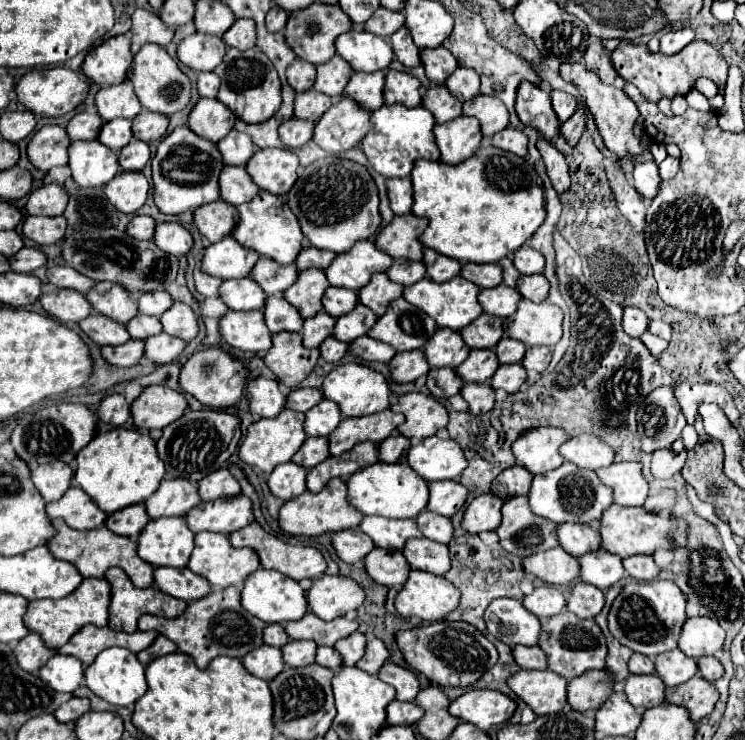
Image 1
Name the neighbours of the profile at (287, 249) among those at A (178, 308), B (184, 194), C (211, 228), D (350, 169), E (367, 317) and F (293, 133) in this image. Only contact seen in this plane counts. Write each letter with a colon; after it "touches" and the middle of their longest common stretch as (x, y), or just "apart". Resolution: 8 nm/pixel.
A: apart
B: apart
C: touches (237, 220)
D: touches (296, 218)
E: apart
F: apart

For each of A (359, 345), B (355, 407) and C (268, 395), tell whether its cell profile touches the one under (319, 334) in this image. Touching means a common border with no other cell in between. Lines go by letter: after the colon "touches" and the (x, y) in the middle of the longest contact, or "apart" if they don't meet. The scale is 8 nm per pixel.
A: apart
B: apart
C: apart

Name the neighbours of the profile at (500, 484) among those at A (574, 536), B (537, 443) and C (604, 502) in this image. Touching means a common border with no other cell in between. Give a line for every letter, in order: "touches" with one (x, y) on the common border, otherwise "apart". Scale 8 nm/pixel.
A: apart
B: touches (525, 468)
C: touches (530, 484)

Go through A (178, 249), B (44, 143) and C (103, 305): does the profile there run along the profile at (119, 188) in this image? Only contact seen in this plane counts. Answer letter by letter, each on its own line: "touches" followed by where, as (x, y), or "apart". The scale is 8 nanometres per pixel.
A: apart
B: apart
C: apart

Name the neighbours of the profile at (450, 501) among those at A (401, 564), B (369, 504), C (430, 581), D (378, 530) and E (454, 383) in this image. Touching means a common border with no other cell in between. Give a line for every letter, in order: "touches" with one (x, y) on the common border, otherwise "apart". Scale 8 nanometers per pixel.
A: apart
B: touches (428, 495)
C: apart
D: apart
E: apart

